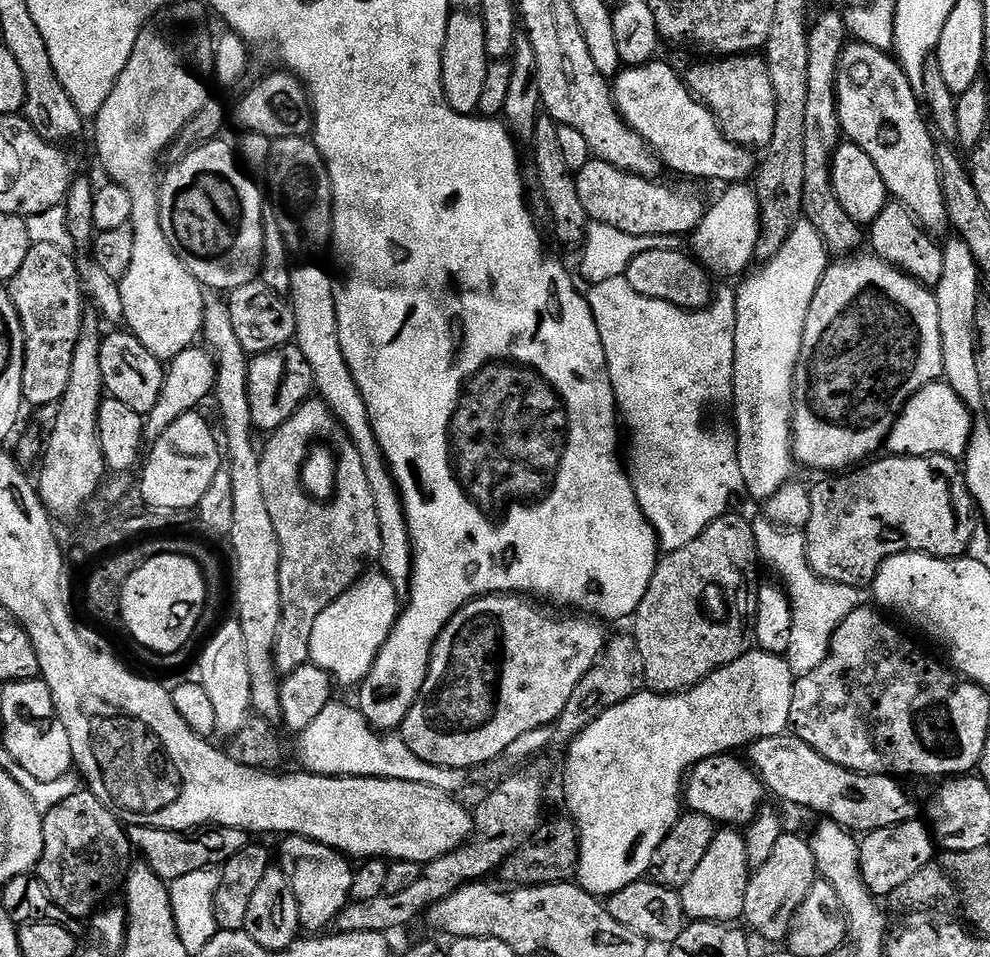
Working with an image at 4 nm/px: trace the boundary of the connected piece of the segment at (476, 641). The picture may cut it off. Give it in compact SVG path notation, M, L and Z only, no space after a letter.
M519 594L479 596L478 599L471 600L463 608L459 608L454 614L454 618L450 618L450 622L444 627L442 634L436 640L436 645L432 648L426 682L422 686L418 698L410 706L410 714L406 714L404 723L398 729L398 735L404 740L406 746L410 746L410 750L414 750L414 754L418 754L418 758L422 758L422 762L430 762L434 766L443 768L473 770L472 768L478 767L479 764L488 764L491 760L498 759L499 756L501 759L507 753L508 747L514 742L518 742L518 738L522 738L522 734L527 734L530 730L555 725L562 710L566 710L566 702L570 702L570 694L574 694L574 686L578 686L578 682L582 682L584 675L593 668L597 658L604 653L606 635L604 636L603 630L599 628L601 625L587 615L560 614L564 616L555 620L554 617L547 616L542 609L535 608L532 604L535 603L529 597Z

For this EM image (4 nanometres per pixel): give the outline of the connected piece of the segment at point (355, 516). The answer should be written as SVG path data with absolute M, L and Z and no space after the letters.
M310 398L277 432L271 433L262 444L260 452L260 473L262 474L262 495L266 497L266 506L270 519L274 522L274 534L278 534L280 547L280 569L278 586L282 594L282 614L278 622L278 634L274 642L274 662L276 671L287 674L298 670L310 661L310 633L314 622L318 622L322 610L330 602L350 590L352 583L363 576L379 561L382 554L382 533L378 530L378 509L374 506L374 490L370 490L370 481L366 478L366 469L362 466L362 457L354 450L352 441L341 439L340 449L335 449L336 490L332 499L321 502L312 499L304 489L304 463L308 453L317 442L328 442L338 432L336 416L319 398Z

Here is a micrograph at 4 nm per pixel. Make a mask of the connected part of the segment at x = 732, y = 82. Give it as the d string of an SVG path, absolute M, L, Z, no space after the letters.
M760 54L709 60L712 60L709 64L696 64L688 73L683 73L688 91L712 111L727 140L749 150L765 149L773 137L776 106L768 61Z

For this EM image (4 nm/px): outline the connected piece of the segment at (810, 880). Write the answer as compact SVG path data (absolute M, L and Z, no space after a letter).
M792 834L778 838L770 859L749 875L743 923L748 923L764 940L787 941L794 914L798 914L798 906L806 902L806 894L810 894L817 878L811 843L805 837L803 840L802 837Z

